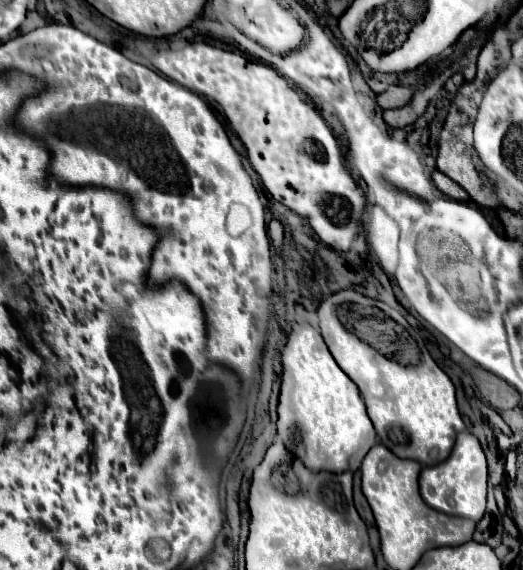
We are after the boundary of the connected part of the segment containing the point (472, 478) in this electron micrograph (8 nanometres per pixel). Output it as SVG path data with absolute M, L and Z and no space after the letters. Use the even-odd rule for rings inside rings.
M460 432L452 454L430 468L424 468L420 474L420 494L428 506L444 514L462 516L478 522L486 512L486 492L488 492L488 466L484 450L478 438L470 432Z

